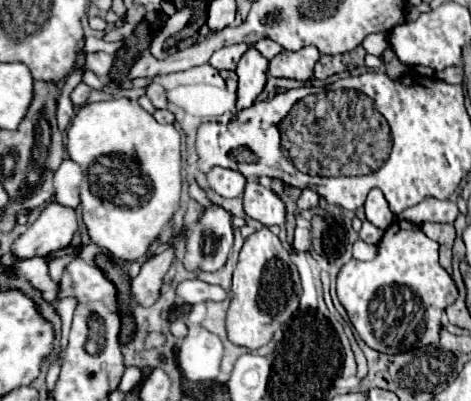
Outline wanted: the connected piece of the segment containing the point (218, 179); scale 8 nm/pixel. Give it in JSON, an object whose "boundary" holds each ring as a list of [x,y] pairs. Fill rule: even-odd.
{"boundary":[[[213,168],[207,174],[209,180],[209,188],[213,188],[217,194],[221,194],[223,198],[237,198],[243,196],[245,190],[245,176],[237,170],[229,170],[229,168]]]}

